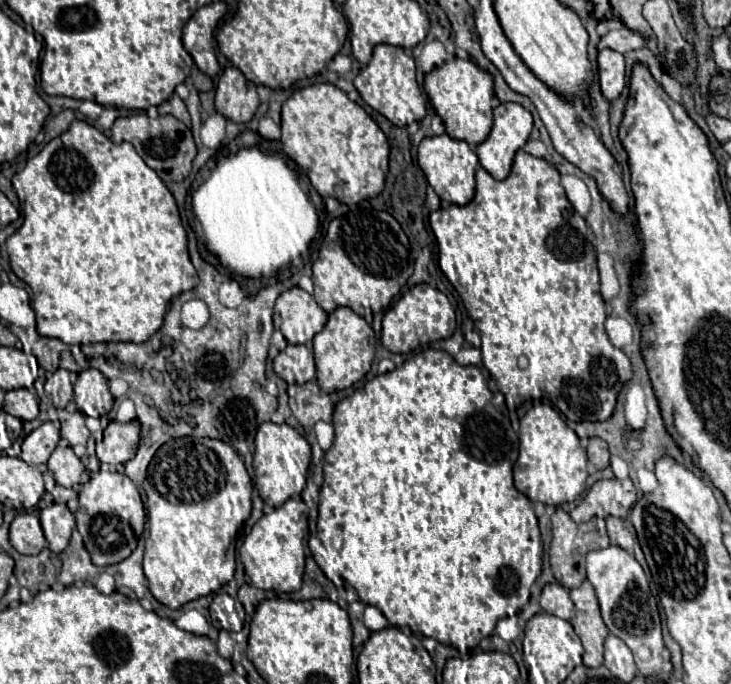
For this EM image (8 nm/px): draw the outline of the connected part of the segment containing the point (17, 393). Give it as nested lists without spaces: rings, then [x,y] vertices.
[[[13,389],[5,393],[5,405],[3,411],[21,419],[21,421],[33,421],[39,413],[37,397],[29,393],[27,389]]]

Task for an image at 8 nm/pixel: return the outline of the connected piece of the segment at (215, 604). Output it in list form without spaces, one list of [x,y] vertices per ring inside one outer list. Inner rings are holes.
[[[225,593],[213,596],[209,615],[216,628],[231,632],[240,632],[243,629],[245,612],[241,608],[237,610],[235,603],[235,600]]]

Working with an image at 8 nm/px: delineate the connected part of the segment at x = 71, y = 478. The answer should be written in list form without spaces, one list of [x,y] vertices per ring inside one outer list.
[[[57,445],[55,451],[51,453],[47,467],[51,469],[57,485],[63,487],[73,487],[79,483],[81,473],[85,471],[83,463],[79,461],[79,457],[73,453],[73,449],[69,445]]]

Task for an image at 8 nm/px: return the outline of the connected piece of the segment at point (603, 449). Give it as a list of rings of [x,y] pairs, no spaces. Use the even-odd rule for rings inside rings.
[[[593,437],[589,441],[589,447],[587,447],[587,457],[589,457],[589,463],[595,465],[595,469],[607,469],[609,467],[607,443],[599,437]]]

